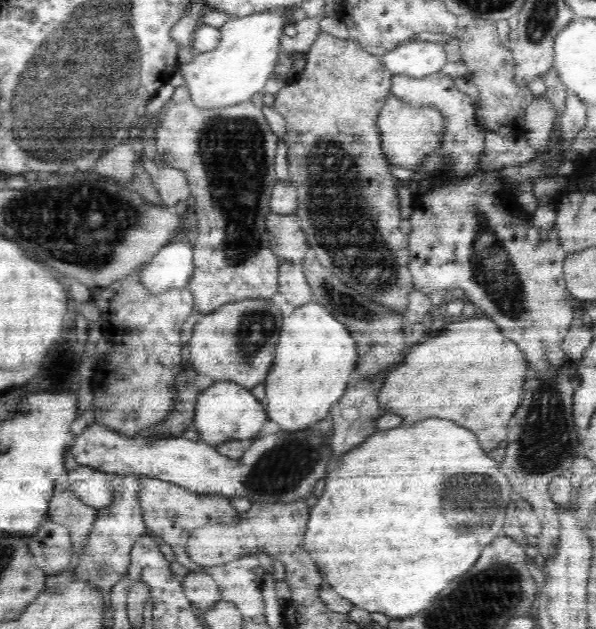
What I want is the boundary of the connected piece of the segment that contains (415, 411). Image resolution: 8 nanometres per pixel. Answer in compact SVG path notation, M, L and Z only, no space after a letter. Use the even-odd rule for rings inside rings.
M476 313L472 318L448 323L442 327L444 333L440 331L432 339L407 347L402 362L385 373L384 385L378 392L378 402L384 411L401 416L408 423L422 421L426 417L450 419L474 432L482 450L488 452L508 437L510 421L522 401L522 387L531 369L525 354L513 340L504 339L500 327L492 319Z

